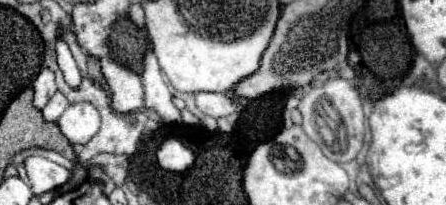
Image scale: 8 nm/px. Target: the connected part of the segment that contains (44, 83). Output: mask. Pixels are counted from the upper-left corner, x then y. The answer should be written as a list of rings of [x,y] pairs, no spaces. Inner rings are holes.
[[[41,70],[37,74],[37,78],[33,80],[33,104],[35,108],[43,110],[43,106],[47,104],[47,100],[51,100],[51,96],[57,92],[57,86],[55,86],[55,76],[51,70]]]

